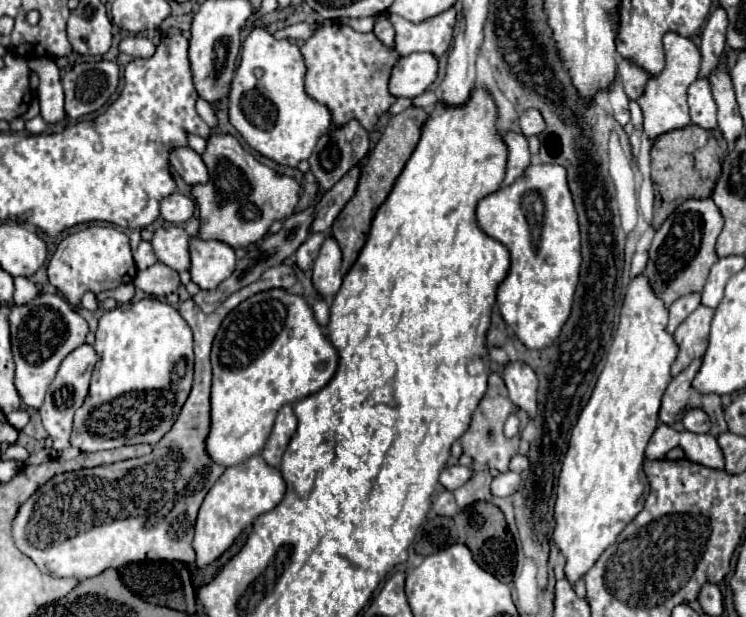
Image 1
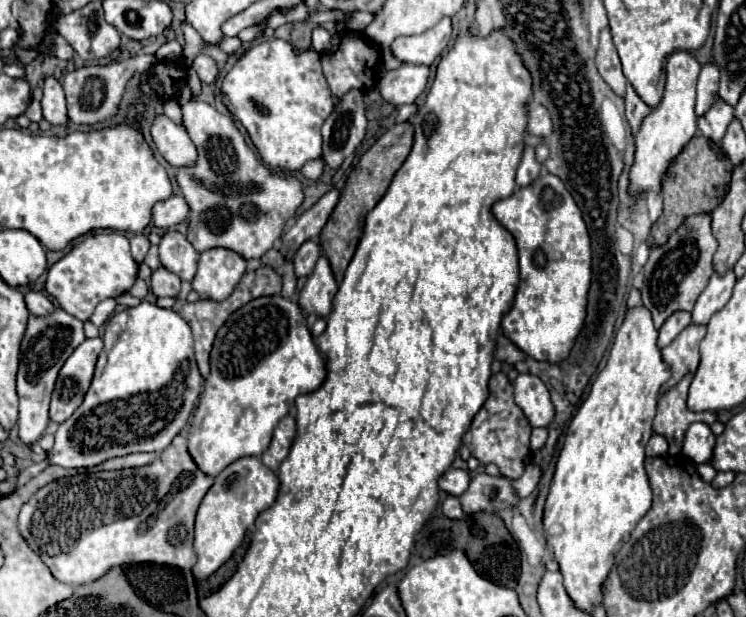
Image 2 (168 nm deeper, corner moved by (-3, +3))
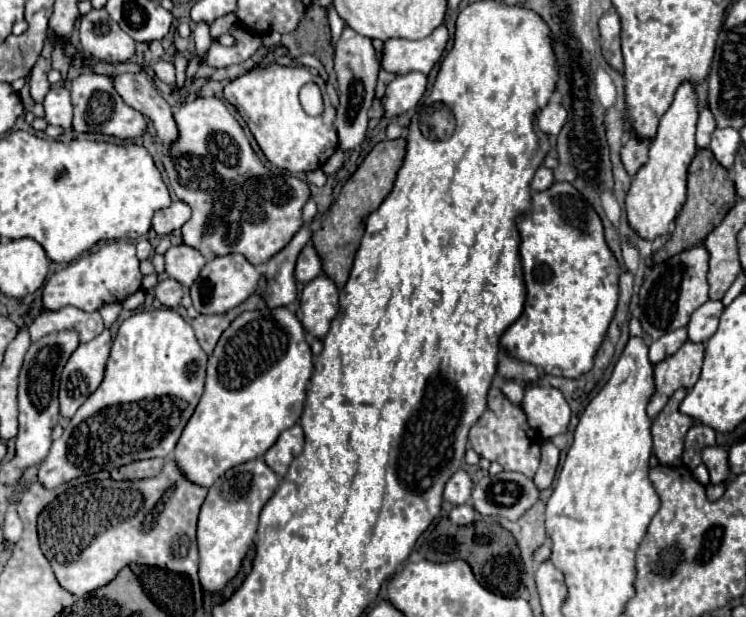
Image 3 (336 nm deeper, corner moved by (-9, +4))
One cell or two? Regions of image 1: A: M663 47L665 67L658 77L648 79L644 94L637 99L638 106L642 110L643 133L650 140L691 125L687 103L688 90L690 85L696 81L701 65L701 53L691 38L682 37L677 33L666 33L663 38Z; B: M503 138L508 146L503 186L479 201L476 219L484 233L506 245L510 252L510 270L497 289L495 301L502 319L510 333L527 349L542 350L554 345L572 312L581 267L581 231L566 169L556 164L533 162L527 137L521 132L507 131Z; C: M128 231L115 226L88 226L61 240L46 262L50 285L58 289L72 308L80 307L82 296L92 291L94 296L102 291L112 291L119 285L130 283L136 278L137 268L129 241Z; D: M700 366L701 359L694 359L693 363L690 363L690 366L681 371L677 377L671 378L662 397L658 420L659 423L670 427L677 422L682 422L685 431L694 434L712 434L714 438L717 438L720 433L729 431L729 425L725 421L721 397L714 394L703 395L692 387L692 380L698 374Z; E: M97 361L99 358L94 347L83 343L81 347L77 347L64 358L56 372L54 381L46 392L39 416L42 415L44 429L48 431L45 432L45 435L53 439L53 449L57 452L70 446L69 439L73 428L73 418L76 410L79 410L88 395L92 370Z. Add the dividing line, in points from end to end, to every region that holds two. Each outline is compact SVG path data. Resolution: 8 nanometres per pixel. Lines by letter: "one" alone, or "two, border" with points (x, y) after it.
A: one
B: two, border (533, 162), (511, 184), (503, 186)
C: one
D: two, border (681, 421), (683, 415), (690, 408), (703, 410), (709, 419), (709, 433)
E: one

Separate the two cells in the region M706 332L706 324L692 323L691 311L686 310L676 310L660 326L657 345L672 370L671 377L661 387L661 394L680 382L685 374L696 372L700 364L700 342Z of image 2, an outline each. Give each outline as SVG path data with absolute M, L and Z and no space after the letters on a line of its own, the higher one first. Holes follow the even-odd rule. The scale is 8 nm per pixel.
M676 310L659 328L657 345L660 349L666 348L686 326L692 324L691 311Z
M689 324L669 346L661 349L663 360L672 370L671 377L661 387L661 394L680 382L685 374L696 372L700 364L700 342L705 338L706 332L706 324Z

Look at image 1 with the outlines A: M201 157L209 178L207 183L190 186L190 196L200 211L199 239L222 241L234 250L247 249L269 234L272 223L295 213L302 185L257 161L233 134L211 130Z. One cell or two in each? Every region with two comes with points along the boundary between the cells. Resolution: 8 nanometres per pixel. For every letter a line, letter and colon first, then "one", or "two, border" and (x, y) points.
A: one

